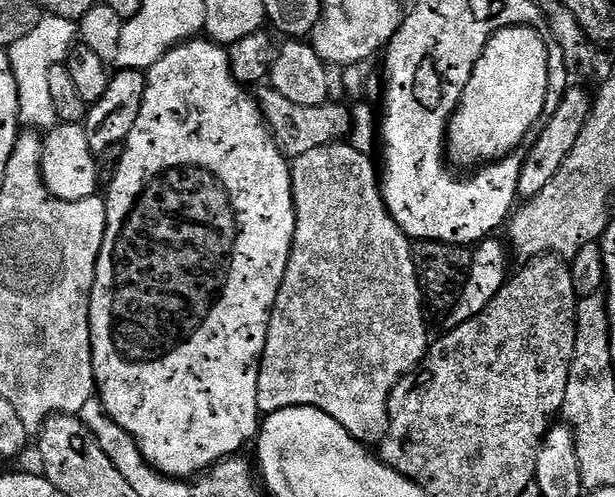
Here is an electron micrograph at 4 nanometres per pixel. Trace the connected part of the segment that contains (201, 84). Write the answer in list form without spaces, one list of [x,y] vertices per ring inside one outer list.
[[[261,30],[246,34],[244,40],[227,45],[226,51],[207,38],[186,40],[171,48],[165,56],[160,56],[147,68],[142,104],[130,134],[124,139],[120,165],[112,176],[112,185],[106,191],[106,238],[102,238],[102,250],[98,254],[96,277],[90,298],[92,365],[98,398],[109,418],[138,446],[144,461],[174,480],[187,481],[195,478],[220,460],[237,455],[243,444],[251,445],[255,441],[262,423],[262,413],[258,406],[260,359],[266,346],[272,307],[286,274],[296,229],[290,161],[272,141],[272,134],[259,112],[259,105],[251,95],[247,96],[240,89],[240,84],[236,81],[269,79],[274,43],[272,44],[266,33],[267,31]]]

